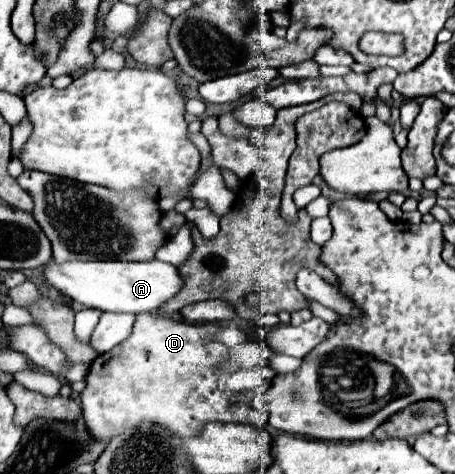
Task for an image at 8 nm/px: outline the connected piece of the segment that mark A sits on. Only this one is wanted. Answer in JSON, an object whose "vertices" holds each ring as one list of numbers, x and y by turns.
{"vertices":[[157,258,149,262,69,260,63,264,55,264,53,260,49,260,43,268,43,278,57,292,61,292,73,302,83,304,85,308,95,308,101,312,131,312,131,314,155,312,163,302,175,296,183,286,179,270,173,264,161,262]]}

